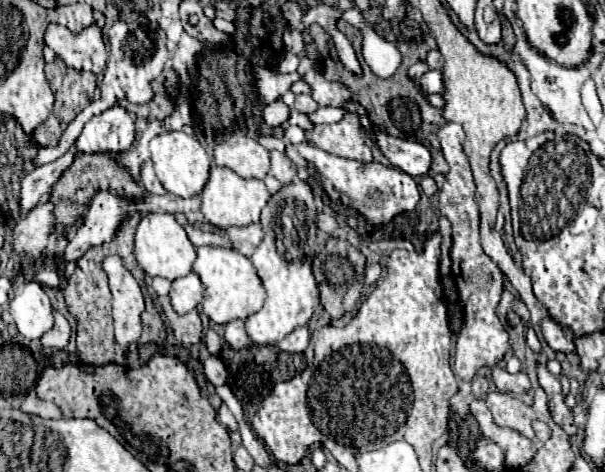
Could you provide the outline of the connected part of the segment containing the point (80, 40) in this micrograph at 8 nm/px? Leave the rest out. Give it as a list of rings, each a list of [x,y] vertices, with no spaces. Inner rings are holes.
[[[51,24],[45,32],[45,44],[59,54],[67,66],[99,74],[107,62],[107,48],[103,44],[101,28],[95,24],[81,34],[73,34],[63,26]]]

